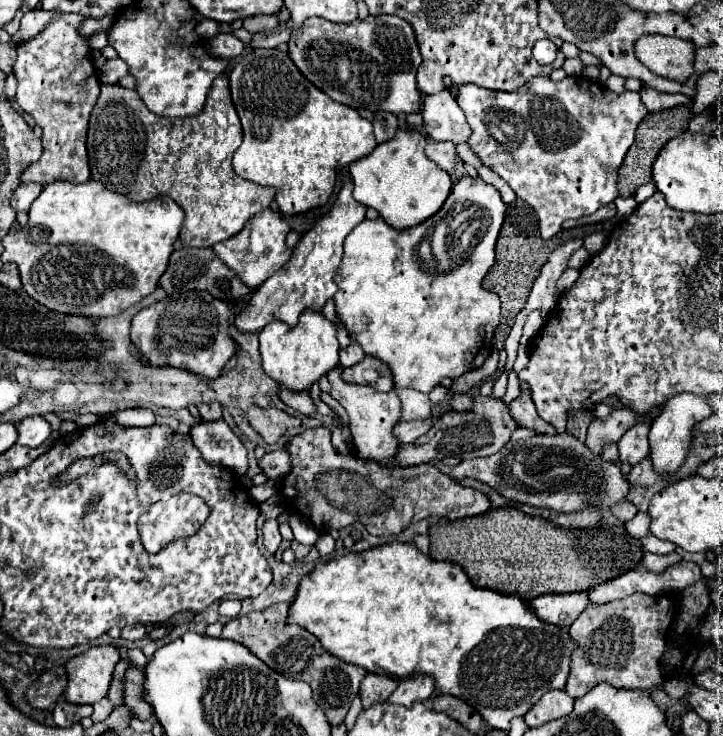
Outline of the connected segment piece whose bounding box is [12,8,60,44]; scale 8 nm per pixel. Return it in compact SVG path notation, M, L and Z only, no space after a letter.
M36 8L36 10L26 12L26 14L22 16L22 26L20 26L20 30L16 32L16 36L12 36L12 40L14 40L16 44L20 44L20 42L26 42L26 40L34 38L34 36L40 34L40 32L52 22L52 18L56 18L56 16L60 16L60 12L46 12L46 10L42 10L42 8Z

